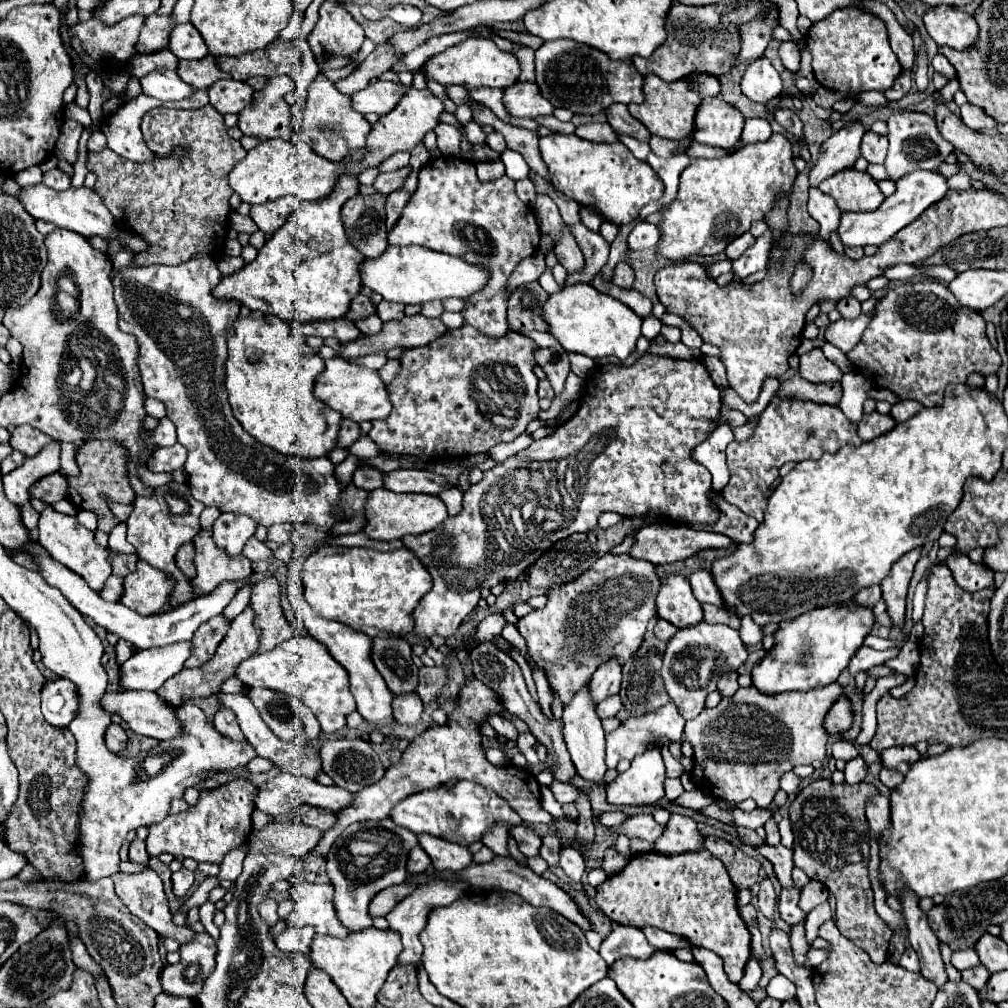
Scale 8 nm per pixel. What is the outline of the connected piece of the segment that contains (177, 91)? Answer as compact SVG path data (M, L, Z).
M166 69L148 73L146 77L140 79L140 83L142 83L142 91L146 95L156 97L160 101L188 99L196 91L196 87L190 87L190 83L182 83L182 79L178 79L176 71L166 71Z

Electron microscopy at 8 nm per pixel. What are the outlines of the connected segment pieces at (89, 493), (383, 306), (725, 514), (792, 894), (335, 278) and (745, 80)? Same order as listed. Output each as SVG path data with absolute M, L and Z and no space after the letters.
M92 439L80 447L80 455L76 457L80 465L80 477L68 477L70 481L70 501L78 509L88 509L98 515L98 529L110 533L112 527L118 523L114 513L110 511L108 503L132 503L134 491L130 487L130 479L126 479L126 447L122 443L110 443Z
M380 301L376 307L376 313L382 321L392 321L392 319L402 319L404 317L404 305L402 303L388 303Z
M718 495L718 509L720 509L720 519L714 525L708 525L708 531L728 535L734 543L752 543L754 541L754 531L760 525L758 521L744 515L738 507L722 501L720 495Z
M782 889L780 899L778 899L778 915L788 923L796 925L800 923L806 915L798 909L798 899L800 899L800 889Z
M354 175L338 179L332 193L322 201L302 201L300 209L266 241L258 257L234 275L222 277L214 287L216 299L234 299L252 311L276 315L282 321L316 321L340 319L346 315L350 301L360 293L358 265L364 261L346 239L340 211L342 205L356 197L360 181Z
M758 57L748 65L742 77L742 93L756 103L768 103L782 93L782 79L768 57Z

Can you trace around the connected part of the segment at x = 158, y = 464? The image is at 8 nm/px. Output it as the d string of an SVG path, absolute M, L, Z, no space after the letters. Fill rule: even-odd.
M176 443L172 447L156 449L150 459L148 469L154 473L166 473L166 471L174 471L174 469L184 467L184 461L186 461L186 449L180 443Z

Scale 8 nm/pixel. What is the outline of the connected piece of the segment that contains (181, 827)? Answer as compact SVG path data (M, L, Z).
M238 777L232 779L224 785L220 785L218 789L210 789L210 791L202 791L198 797L198 803L188 807L188 811L178 813L178 815L168 815L164 821L154 823L148 827L148 837L146 837L146 849L148 855L160 855L160 853L170 853L174 857L192 857L194 861L206 861L206 863L222 863L224 857L232 851L242 847L250 833L252 833L252 811L254 811L254 793L258 791L256 785L252 785L248 779Z

